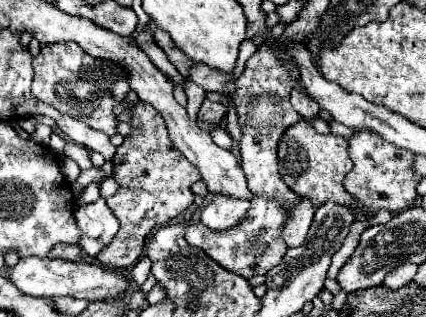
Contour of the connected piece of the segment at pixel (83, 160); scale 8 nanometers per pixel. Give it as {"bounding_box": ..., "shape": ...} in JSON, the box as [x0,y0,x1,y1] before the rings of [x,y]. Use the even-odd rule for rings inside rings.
{"bounding_box":[64,142,93,170],"shape":[[[67,142],[64,147],[64,153],[66,157],[74,160],[81,170],[86,170],[93,166],[89,158],[88,150],[83,146],[79,146],[73,142]]]}

